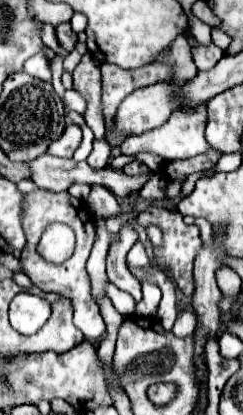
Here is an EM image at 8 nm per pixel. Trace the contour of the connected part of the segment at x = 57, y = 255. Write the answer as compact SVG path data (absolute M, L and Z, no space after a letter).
M60 225L58 231L46 231L36 251L50 263L62 263L74 251L74 233L66 225Z

